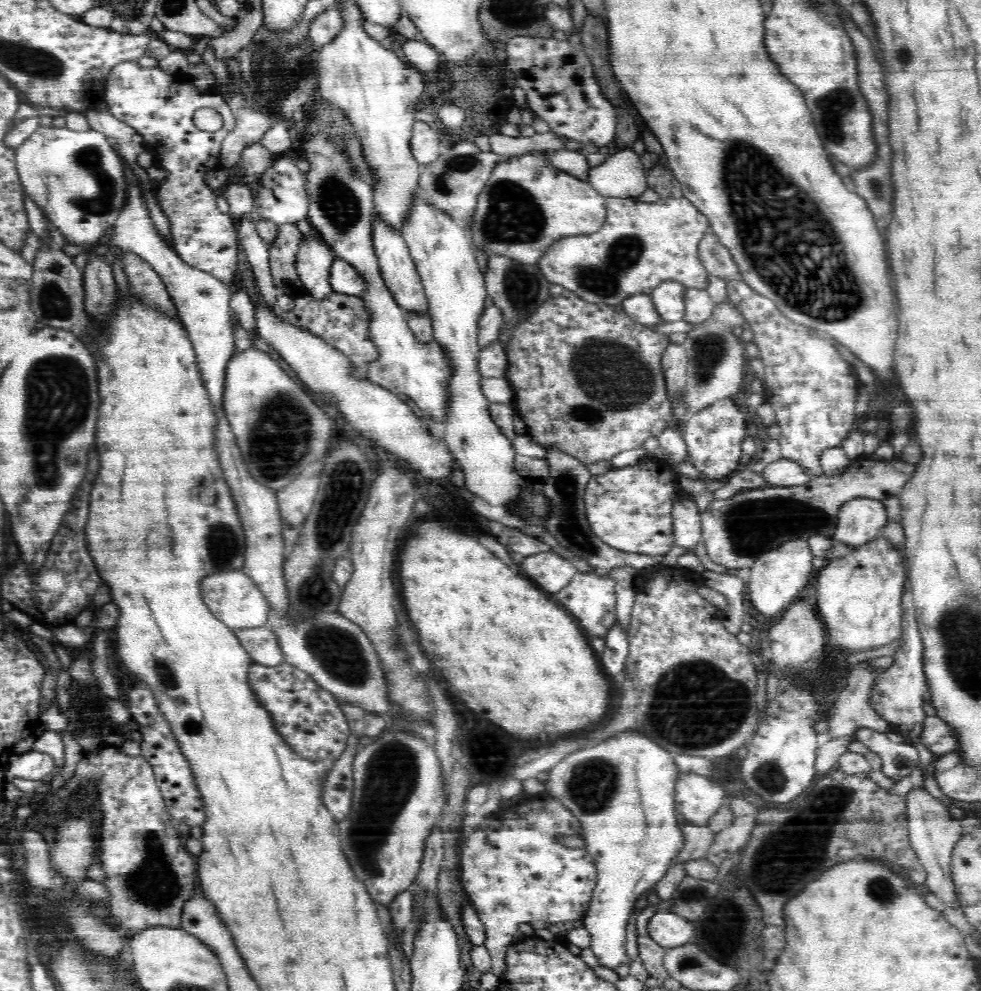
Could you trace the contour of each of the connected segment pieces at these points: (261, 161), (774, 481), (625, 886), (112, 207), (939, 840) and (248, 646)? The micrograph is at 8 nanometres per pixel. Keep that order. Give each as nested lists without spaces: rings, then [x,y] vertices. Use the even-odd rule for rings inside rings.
[[[260,141],[251,142],[243,149],[236,167],[241,169],[242,182],[248,185],[255,198],[261,174],[272,166],[273,154],[262,147]]]
[[[784,457],[768,464],[761,475],[768,486],[802,486],[803,483],[810,482],[812,477],[807,476],[799,464]]]
[[[638,729],[619,731],[618,734],[612,736],[612,738],[604,740],[602,744],[580,748],[580,750],[576,750],[574,754],[564,757],[556,766],[554,766],[554,768],[549,770],[549,778],[545,783],[545,792],[548,792],[556,801],[560,801],[567,812],[574,814],[574,816],[580,820],[578,824],[582,824],[582,834],[584,834],[584,841],[586,844],[585,848],[592,860],[596,860],[595,870],[597,873],[597,883],[592,891],[590,904],[582,921],[586,930],[590,932],[591,949],[597,958],[597,962],[600,963],[600,966],[606,966],[606,968],[616,970],[620,964],[625,963],[628,960],[628,957],[626,956],[626,928],[632,917],[632,912],[634,912],[636,900],[638,900],[644,892],[647,892],[653,887],[659,880],[662,880],[666,871],[675,864],[674,859],[682,848],[684,842],[683,830],[678,828],[676,814],[674,814],[675,790],[679,776],[680,772],[674,762],[674,756],[670,754],[670,751],[666,750],[665,747],[662,747],[660,743],[654,742],[653,739],[650,739],[648,735],[642,733],[642,731],[638,731]]]
[[[39,127],[19,146],[15,161],[24,192],[44,212],[45,219],[68,244],[86,246],[96,244],[106,228],[116,222],[122,208],[130,200],[130,187],[126,175],[126,163],[115,152],[112,142],[102,132],[94,129],[68,130],[66,127]]]
[[[912,787],[905,797],[909,839],[914,852],[926,869],[925,884],[928,886],[928,890],[944,901],[948,908],[961,908],[950,872],[951,851],[954,850],[955,843],[965,831],[961,820],[952,817],[948,812],[949,809],[940,803],[940,800],[930,795],[925,787]]]
[[[269,625],[234,628],[233,632],[242,648],[252,657],[253,662],[264,663],[266,666],[278,666],[285,662],[278,638]]]

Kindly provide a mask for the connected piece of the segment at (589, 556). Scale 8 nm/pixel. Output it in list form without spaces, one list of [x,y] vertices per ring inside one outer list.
[[[548,449],[546,451],[545,461],[547,462],[550,474],[548,478],[542,482],[543,490],[546,497],[549,498],[553,505],[552,516],[549,517],[548,526],[545,526],[548,534],[554,536],[557,542],[568,552],[574,556],[588,561],[592,567],[604,568],[607,572],[619,567],[632,567],[636,572],[650,571],[651,567],[657,566],[656,555],[643,555],[638,553],[624,553],[615,549],[613,546],[602,542],[600,538],[592,534],[588,522],[586,522],[586,510],[584,510],[584,494],[586,484],[590,480],[592,474],[588,471],[588,467],[582,464],[582,461],[575,460],[572,456],[567,456],[559,450]]]

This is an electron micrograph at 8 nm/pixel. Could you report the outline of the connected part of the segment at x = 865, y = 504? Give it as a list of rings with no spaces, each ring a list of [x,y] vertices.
[[[867,497],[849,500],[839,511],[834,539],[856,548],[874,539],[888,523],[884,504]]]

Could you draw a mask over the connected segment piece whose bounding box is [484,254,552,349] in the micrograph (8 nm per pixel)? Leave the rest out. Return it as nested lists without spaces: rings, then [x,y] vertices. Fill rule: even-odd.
[[[488,254],[487,271],[484,275],[487,295],[492,298],[494,305],[500,308],[503,319],[497,340],[506,349],[507,340],[511,331],[518,326],[518,322],[526,319],[535,308],[546,302],[550,296],[550,283],[540,272],[537,263],[520,264],[508,256],[491,256]]]

